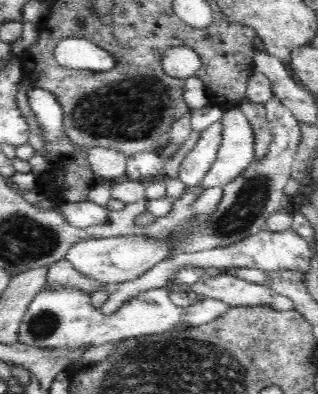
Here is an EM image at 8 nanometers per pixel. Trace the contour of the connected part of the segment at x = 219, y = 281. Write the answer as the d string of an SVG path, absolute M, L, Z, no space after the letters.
M224 273L192 285L190 290L194 291L196 296L218 299L234 307L263 305L274 311L293 309L293 302L288 297L275 293L273 289Z

